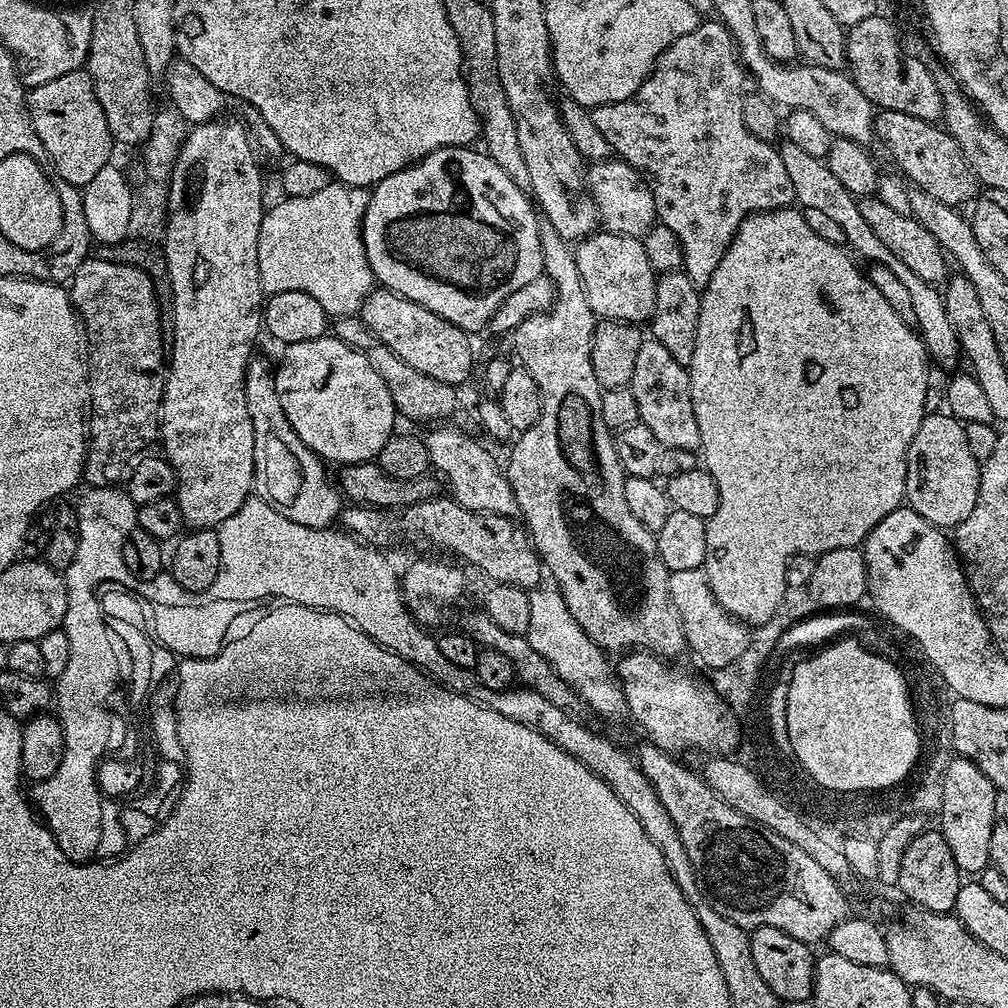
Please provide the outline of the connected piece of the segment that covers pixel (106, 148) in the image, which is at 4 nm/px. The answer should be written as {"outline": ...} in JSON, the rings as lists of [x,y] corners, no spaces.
{"outline":[[[81,70],[79,72],[71,72],[70,74],[62,74],[62,78],[54,78],[54,82],[46,82],[42,86],[31,89],[26,96],[26,114],[32,119],[32,125],[34,130],[38,134],[38,138],[42,142],[44,147],[44,152],[47,155],[52,155],[52,164],[56,167],[56,176],[61,180],[70,182],[77,186],[86,185],[94,177],[94,174],[97,174],[98,170],[101,170],[102,167],[106,167],[110,164],[110,161],[113,159],[112,148],[114,149],[114,141],[112,135],[110,134],[110,126],[106,122],[106,114],[102,110],[102,106],[98,102],[96,97],[96,91],[94,90],[94,82],[92,81],[92,75],[89,74],[86,70]]]}

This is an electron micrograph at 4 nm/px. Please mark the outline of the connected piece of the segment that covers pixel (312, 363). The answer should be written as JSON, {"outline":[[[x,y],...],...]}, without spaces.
{"outline":[[[331,334],[314,338],[310,342],[294,342],[283,349],[284,357],[275,365],[276,389],[278,402],[282,402],[282,410],[290,426],[294,426],[294,434],[306,442],[306,446],[315,456],[329,465],[366,464],[379,457],[382,446],[394,434],[392,428],[398,421],[398,413],[390,398],[390,390],[386,390],[386,382],[378,378],[374,366],[366,362],[358,350],[346,346],[346,342],[337,340]]]}

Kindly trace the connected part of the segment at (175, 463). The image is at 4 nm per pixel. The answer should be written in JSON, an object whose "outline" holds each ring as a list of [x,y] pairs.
{"outline":[[[217,118],[207,120],[205,124],[198,124],[188,129],[177,154],[172,177],[168,184],[167,220],[164,228],[162,251],[165,262],[168,264],[168,282],[170,295],[172,294],[172,333],[170,339],[173,342],[173,350],[166,364],[164,401],[160,403],[160,431],[159,443],[164,443],[162,449],[168,465],[176,472],[178,481],[174,493],[174,499],[178,510],[182,514],[184,524],[189,529],[215,528],[219,529],[220,523],[242,502],[246,502],[254,492],[254,426],[250,422],[250,410],[246,406],[246,370],[248,363],[254,359],[252,347],[256,344],[256,335],[262,332],[262,305],[266,299],[260,291],[260,271],[258,270],[258,230],[262,226],[262,218],[266,211],[264,200],[264,180],[260,177],[260,164],[256,161],[257,149],[250,139],[250,132],[236,120],[224,120]]]}

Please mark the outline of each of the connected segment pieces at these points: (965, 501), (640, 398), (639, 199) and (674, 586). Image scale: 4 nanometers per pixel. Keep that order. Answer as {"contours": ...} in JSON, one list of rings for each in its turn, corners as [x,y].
{"contours":[[[[936,412],[933,416],[932,413],[925,415],[924,420],[918,426],[918,434],[914,434],[914,442],[910,442],[904,499],[907,507],[922,514],[922,518],[926,518],[926,522],[930,522],[935,528],[954,530],[970,515],[970,510],[974,510],[978,502],[982,464],[974,458],[970,445],[966,443],[964,424],[955,416],[941,412]]],[[[646,338],[638,350],[638,362],[630,389],[637,402],[639,423],[650,426],[654,438],[658,438],[661,448],[690,450],[696,452],[700,447],[698,418],[694,418],[694,402],[690,398],[690,378],[685,365],[679,364],[666,351],[662,342]]],[[[609,158],[593,163],[587,169],[586,179],[596,200],[599,223],[607,231],[642,238],[657,223],[654,194],[650,186],[624,160]]],[[[703,568],[669,572],[670,598],[682,622],[684,641],[687,647],[700,660],[709,664],[709,669],[725,666],[734,662],[748,646],[750,632],[735,616],[730,615],[718,602],[712,592]]]]}

